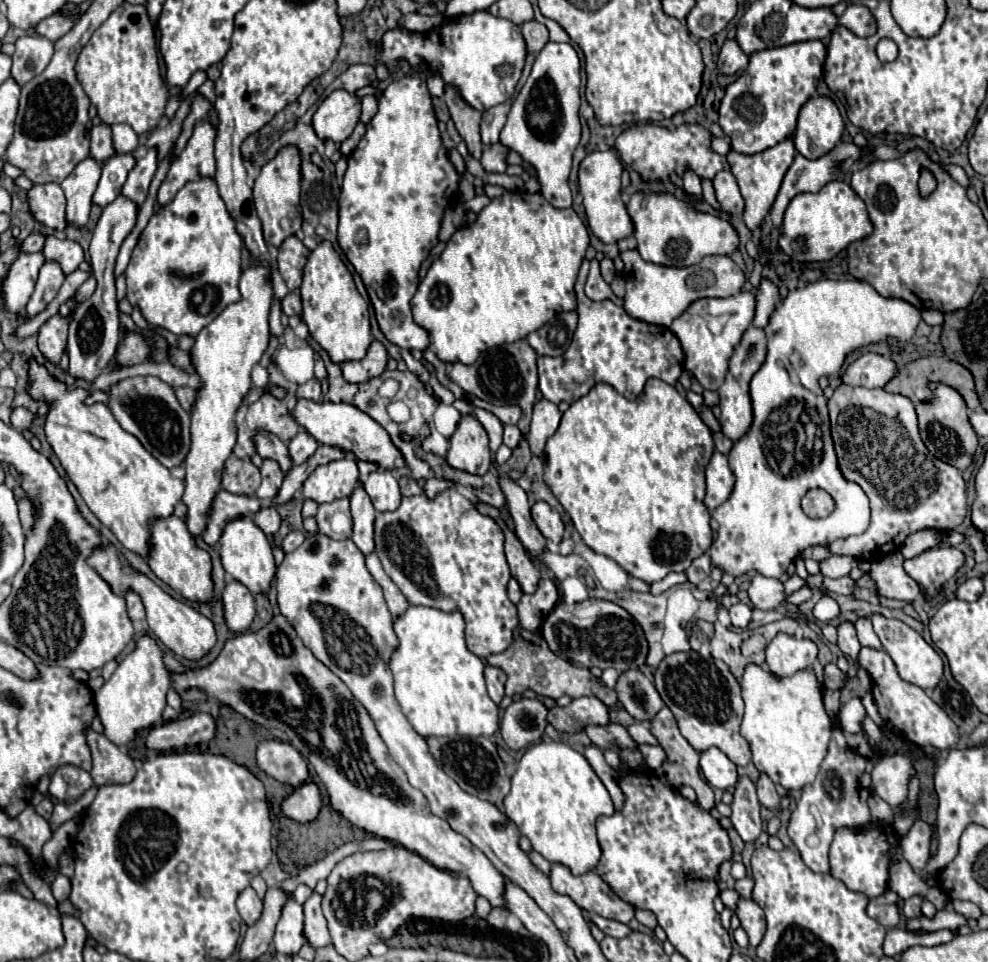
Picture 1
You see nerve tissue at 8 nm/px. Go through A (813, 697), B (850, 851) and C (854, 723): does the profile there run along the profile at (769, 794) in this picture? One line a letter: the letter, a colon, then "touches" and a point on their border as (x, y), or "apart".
A: touches (769, 778)
B: apart
C: apart

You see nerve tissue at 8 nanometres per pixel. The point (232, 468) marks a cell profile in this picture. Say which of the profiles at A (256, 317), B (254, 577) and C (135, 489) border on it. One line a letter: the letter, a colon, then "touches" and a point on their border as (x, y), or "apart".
A: touches (222, 470)
B: apart
C: apart

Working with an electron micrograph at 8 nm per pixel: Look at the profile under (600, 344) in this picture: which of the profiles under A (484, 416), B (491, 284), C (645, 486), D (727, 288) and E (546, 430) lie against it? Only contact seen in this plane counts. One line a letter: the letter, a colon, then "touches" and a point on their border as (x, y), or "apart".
A: apart
B: touches (575, 282)
C: touches (620, 393)
D: touches (642, 319)
E: touches (549, 400)

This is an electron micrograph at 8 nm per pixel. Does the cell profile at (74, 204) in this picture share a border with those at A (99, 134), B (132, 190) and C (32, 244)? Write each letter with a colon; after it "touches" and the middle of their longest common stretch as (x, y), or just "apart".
A: touches (95, 159)
B: apart
C: apart

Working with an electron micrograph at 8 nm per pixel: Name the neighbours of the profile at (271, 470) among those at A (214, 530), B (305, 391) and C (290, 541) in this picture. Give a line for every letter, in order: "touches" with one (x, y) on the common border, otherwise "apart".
A: touches (261, 499)
B: apart
C: apart

